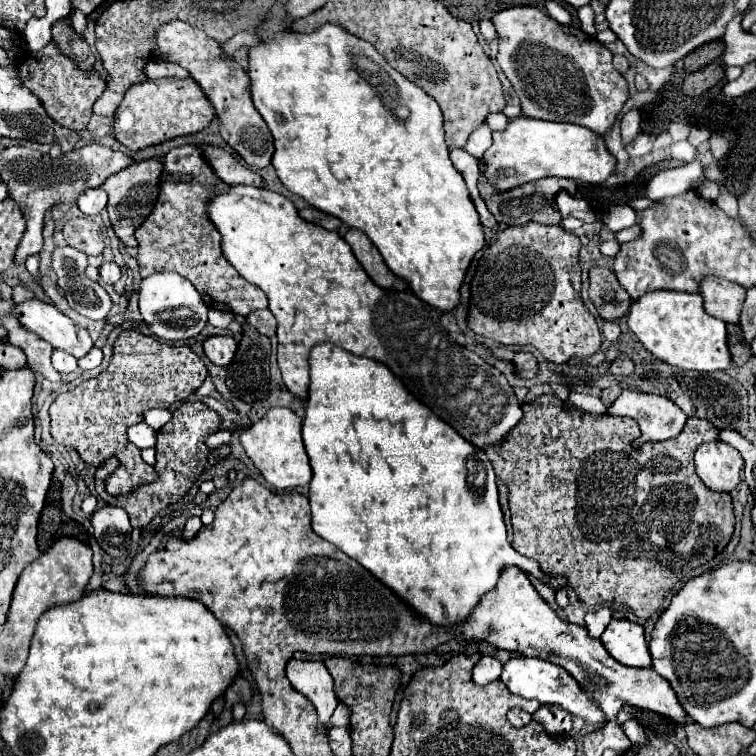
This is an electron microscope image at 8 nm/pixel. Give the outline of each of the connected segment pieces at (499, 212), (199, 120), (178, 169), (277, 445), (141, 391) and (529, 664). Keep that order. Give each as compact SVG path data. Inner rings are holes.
M541 178L537 182L529 182L529 184L523 184L519 188L513 188L511 192L503 192L503 194L497 194L497 196L493 196L493 192L485 192L481 196L483 198L491 198L489 210L493 212L493 216L497 218L497 222L501 222L505 226L527 224L529 220L539 222L539 224L559 224L561 214L559 214L559 210L555 206L555 198L557 198L557 194L561 190L569 192L571 196L575 196L577 182L569 180L569 178ZM515 202L517 202L517 206L515 206Z
M159 78L159 80L145 80L141 84L133 84L125 92L125 98L115 112L113 126L117 140L123 146L127 146L129 150L141 150L175 136L199 132L209 126L213 116L215 110L211 102L203 96L199 84L195 84L193 78L185 78L185 80Z
M179 146L173 148L163 158L163 172L159 178L159 198L153 212L147 220L135 230L139 242L137 262L141 278L147 278L155 272L177 272L191 280L191 284L203 294L203 302L209 308L229 310L241 316L247 316L253 310L267 308L265 294L243 280L221 254L221 236L215 226L205 216L205 202L209 196L225 192L225 186L203 160L199 146Z
M271 408L259 422L241 430L239 440L249 460L275 490L287 490L310 483L312 469L301 440L301 418L289 408Z
M123 330L113 342L109 368L57 396L51 404L51 436L57 444L77 450L87 464L99 466L109 456L121 460L115 474L105 482L105 490L111 496L127 496L139 486L157 480L155 468L145 464L139 448L129 442L127 428L139 424L145 410L181 404L203 384L205 376L207 368L203 360L189 346L169 346L137 330Z
M515 657L511 658L505 666L503 666L503 674L501 680L507 684L509 692L521 696L521 698L529 698L529 700L539 700L543 704L549 706L561 706L563 710L585 718L585 722L589 724L603 724L605 716L599 712L599 708L595 708L593 702L589 702L589 698L585 696L585 692L579 688L579 684L575 682L575 678L571 674L567 674L563 668L559 668L557 664L551 664L547 660L539 660L539 658Z

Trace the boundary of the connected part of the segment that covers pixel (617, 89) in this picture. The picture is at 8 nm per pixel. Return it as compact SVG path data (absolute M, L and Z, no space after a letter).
M535 6L497 12L491 22L499 34L497 62L513 84L523 114L529 118L569 122L605 136L629 98L625 78L613 68L613 54L583 30L563 26Z

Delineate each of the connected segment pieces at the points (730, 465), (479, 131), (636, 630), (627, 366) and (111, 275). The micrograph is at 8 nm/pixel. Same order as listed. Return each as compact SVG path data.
M713 440L697 448L695 470L707 488L731 492L741 480L743 458L733 446Z
M481 124L469 136L465 150L469 150L475 158L481 158L489 146L491 146L491 128L487 124Z
M611 620L601 636L601 642L617 662L633 668L651 668L651 654L641 624Z
M621 356L615 362L611 362L611 372L613 374L631 374L633 372L633 364L631 364L631 360L627 356Z
M105 262L105 264L99 268L99 274L101 274L101 280L103 280L105 284L115 284L115 282L119 280L121 270L119 270L119 266L117 266L115 262Z

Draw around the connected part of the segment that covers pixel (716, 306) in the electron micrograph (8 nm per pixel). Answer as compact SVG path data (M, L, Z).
M709 276L701 284L701 294L705 298L705 310L711 316L731 324L739 322L739 314L747 296L747 290L743 286Z

